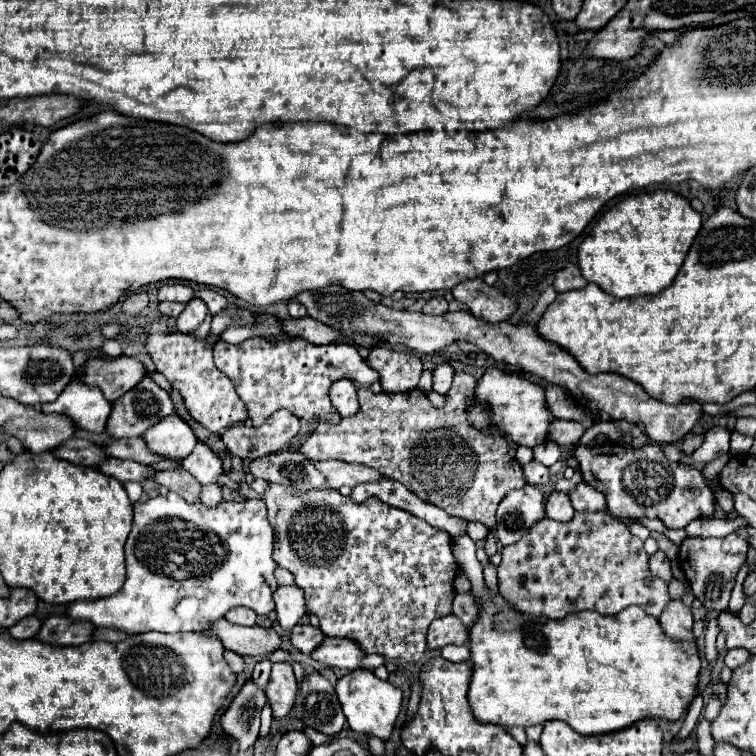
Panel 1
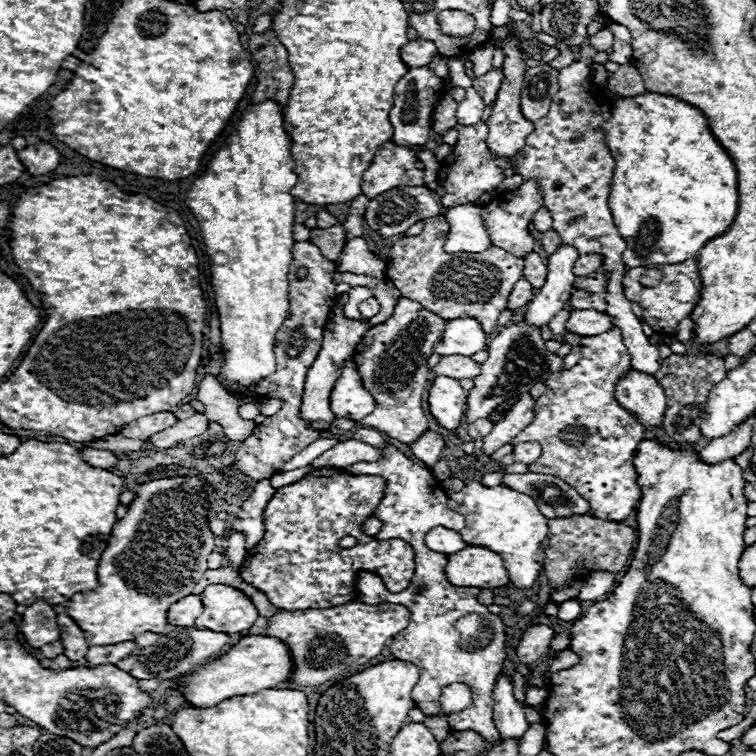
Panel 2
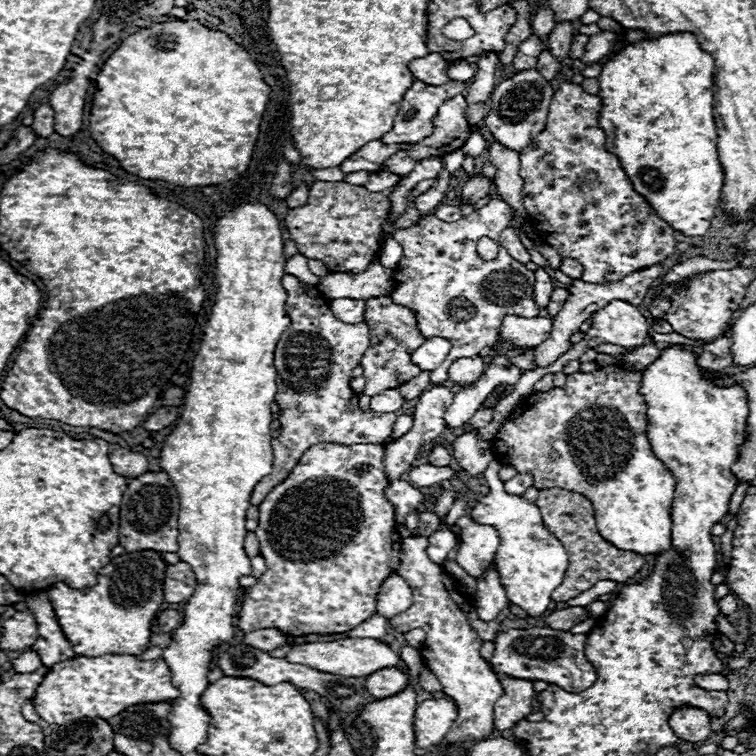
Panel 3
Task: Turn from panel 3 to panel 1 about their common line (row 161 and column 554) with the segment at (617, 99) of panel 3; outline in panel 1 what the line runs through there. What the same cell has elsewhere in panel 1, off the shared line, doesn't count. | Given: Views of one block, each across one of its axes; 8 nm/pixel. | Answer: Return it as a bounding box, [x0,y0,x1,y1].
[452,536,700,734]

